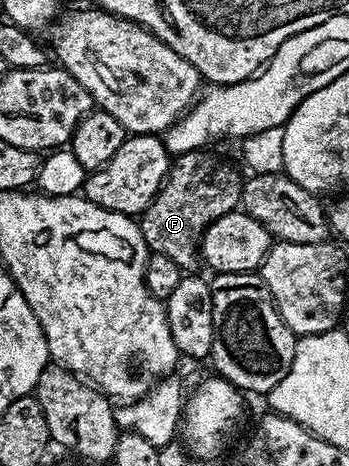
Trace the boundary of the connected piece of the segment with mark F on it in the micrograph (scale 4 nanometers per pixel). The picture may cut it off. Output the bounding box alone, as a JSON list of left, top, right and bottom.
[140,151,243,271]

